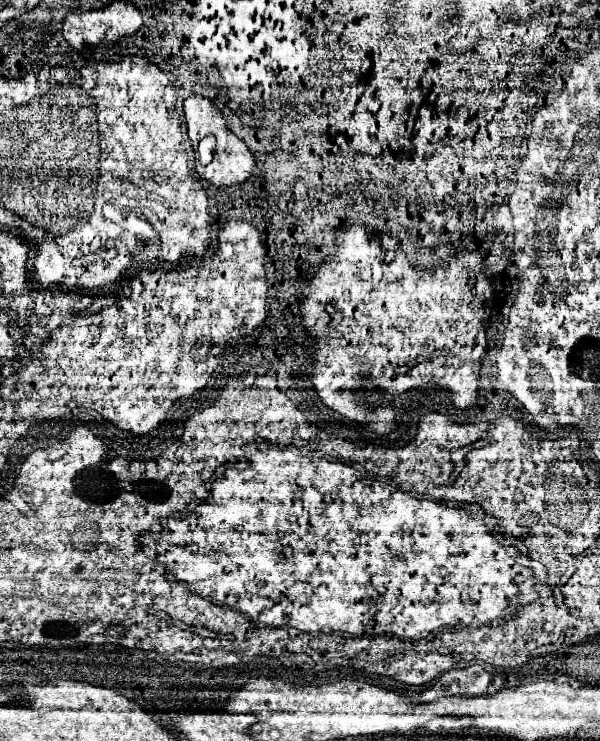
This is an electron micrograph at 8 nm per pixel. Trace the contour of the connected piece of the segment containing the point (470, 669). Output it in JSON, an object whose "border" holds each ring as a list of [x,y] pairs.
{"border":[[[471,664],[465,668],[455,668],[445,672],[431,688],[423,690],[415,698],[416,702],[427,703],[439,700],[441,696],[459,696],[459,694],[485,694],[489,684],[493,682],[493,674],[485,670],[481,664]]]}

